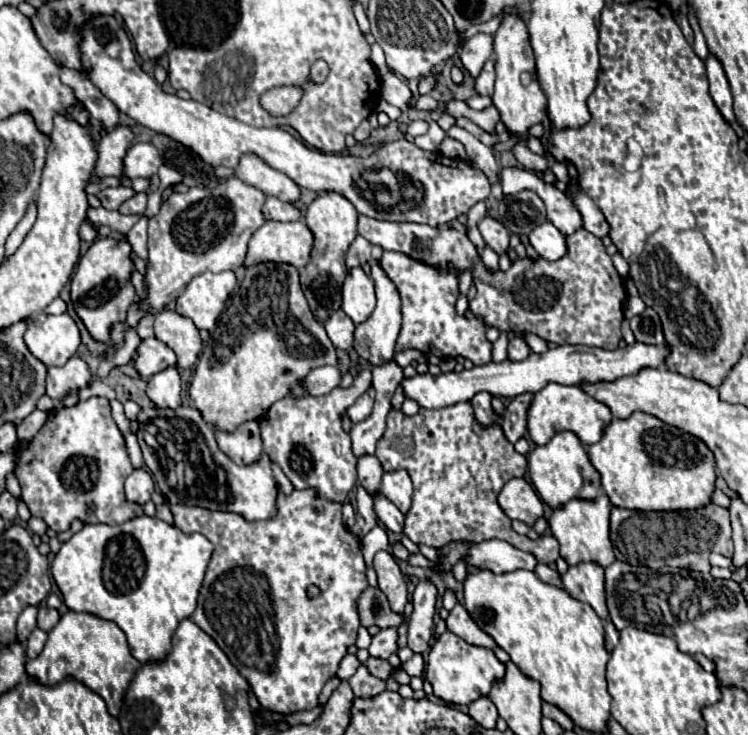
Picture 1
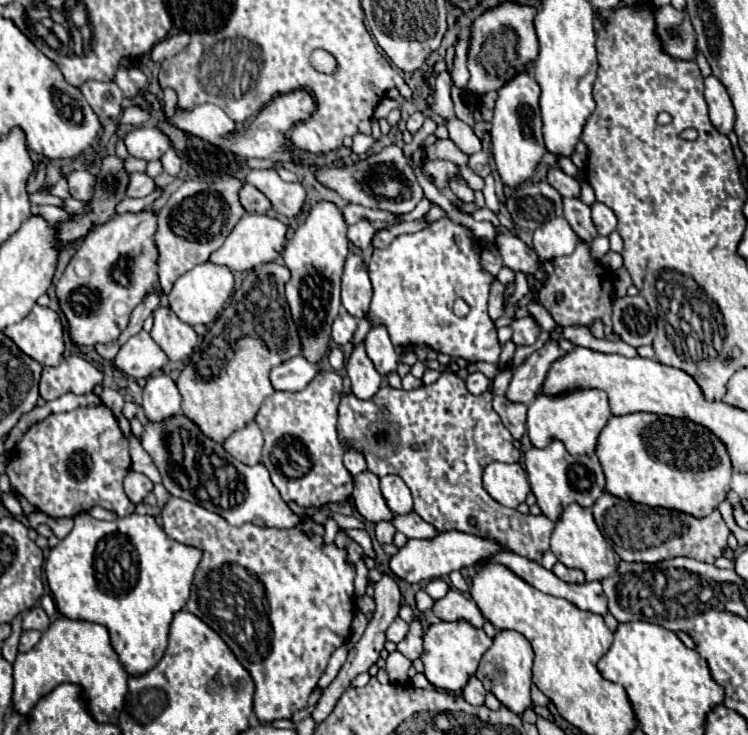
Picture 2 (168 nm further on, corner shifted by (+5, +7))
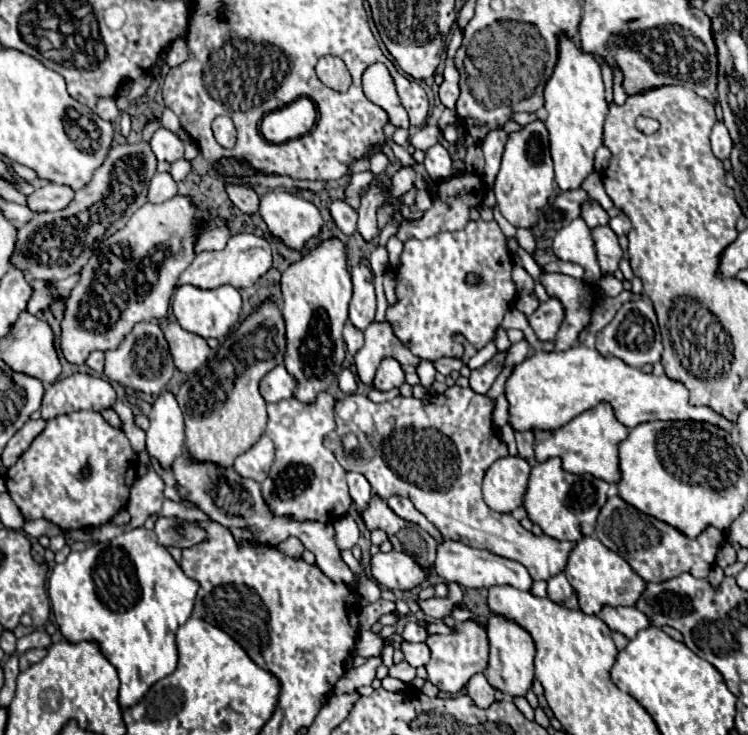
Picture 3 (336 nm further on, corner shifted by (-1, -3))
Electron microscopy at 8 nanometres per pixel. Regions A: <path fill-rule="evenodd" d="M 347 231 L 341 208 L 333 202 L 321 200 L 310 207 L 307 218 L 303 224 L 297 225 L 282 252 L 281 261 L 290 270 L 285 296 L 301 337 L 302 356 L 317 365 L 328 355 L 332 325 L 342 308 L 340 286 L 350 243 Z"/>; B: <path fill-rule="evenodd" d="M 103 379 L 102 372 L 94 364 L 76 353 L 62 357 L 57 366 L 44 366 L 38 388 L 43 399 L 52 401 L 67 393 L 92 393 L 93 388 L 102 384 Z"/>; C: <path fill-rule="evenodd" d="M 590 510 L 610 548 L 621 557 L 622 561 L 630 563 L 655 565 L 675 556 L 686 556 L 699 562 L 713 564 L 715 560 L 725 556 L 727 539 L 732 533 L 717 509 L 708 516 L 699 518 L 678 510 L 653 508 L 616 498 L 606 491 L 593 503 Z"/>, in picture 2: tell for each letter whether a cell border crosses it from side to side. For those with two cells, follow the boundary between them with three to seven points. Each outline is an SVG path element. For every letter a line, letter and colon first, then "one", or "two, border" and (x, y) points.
A: one
B: one
C: one

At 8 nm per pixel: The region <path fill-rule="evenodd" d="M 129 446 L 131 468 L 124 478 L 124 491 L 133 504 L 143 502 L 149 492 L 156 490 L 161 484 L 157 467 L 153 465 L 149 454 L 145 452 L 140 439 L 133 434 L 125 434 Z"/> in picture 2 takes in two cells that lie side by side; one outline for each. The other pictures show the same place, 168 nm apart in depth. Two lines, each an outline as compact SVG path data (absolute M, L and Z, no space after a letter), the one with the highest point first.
M125 434L124 436L129 443L128 450L131 458L130 469L135 472L145 474L145 476L149 477L149 479L151 479L156 485L161 484L157 467L153 465L149 454L145 452L140 439L137 439L137 437L133 436L133 434Z
M129 470L124 478L124 491L133 504L138 505L143 502L149 492L156 490L156 484L139 472Z

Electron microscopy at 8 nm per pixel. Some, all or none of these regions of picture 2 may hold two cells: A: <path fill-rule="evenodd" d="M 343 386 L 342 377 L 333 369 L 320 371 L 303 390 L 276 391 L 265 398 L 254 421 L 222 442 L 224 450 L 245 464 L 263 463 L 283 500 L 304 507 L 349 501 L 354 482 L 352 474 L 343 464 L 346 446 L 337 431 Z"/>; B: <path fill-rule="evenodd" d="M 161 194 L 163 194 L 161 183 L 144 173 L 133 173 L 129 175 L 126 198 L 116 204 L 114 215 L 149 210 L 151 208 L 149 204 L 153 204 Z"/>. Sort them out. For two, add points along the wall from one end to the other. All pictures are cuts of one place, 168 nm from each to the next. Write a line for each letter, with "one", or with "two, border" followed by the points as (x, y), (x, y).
A: two, border (254, 420), (263, 437), (261, 461)
B: two, border (157, 182), (153, 189), (142, 197), (126, 197)

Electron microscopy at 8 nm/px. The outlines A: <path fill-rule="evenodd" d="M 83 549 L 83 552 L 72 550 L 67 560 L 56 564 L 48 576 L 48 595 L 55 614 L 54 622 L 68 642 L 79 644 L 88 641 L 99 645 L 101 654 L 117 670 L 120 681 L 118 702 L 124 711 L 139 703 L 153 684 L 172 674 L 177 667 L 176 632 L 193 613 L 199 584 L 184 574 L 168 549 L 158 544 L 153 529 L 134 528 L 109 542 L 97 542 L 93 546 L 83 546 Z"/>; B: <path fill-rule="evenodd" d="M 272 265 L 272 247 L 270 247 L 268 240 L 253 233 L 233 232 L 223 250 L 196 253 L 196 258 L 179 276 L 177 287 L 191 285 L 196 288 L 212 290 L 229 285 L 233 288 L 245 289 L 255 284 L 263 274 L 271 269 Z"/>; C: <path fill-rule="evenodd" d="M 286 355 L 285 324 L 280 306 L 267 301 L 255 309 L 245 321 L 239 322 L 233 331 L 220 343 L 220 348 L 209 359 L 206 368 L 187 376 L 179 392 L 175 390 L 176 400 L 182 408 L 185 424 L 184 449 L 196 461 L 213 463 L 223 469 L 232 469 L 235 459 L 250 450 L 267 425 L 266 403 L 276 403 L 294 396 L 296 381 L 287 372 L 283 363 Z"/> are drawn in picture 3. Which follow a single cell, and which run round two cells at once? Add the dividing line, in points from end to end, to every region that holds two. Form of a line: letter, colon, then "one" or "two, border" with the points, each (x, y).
A: one
B: one
C: two, border (283, 365), (275, 365), (258, 382), (258, 391), (265, 403)

